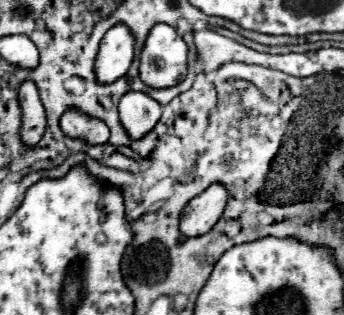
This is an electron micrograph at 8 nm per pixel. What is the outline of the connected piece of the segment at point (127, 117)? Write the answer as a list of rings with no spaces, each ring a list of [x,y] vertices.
[[[128,92],[118,104],[120,122],[132,140],[142,140],[160,120],[162,106],[144,92]]]

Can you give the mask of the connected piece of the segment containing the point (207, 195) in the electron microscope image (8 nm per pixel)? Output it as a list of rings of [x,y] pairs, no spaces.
[[[212,184],[202,194],[194,196],[180,216],[180,232],[188,238],[206,234],[222,216],[228,192],[222,184]]]

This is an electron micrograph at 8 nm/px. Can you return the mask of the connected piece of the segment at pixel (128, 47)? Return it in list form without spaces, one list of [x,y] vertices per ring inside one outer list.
[[[124,24],[114,26],[106,32],[100,42],[100,50],[96,54],[96,82],[98,84],[112,84],[120,76],[124,76],[134,58],[134,38]]]

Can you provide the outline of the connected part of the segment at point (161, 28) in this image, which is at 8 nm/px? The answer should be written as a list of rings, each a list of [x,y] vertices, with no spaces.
[[[156,24],[142,48],[140,80],[150,88],[170,88],[186,76],[188,46],[168,24]]]

